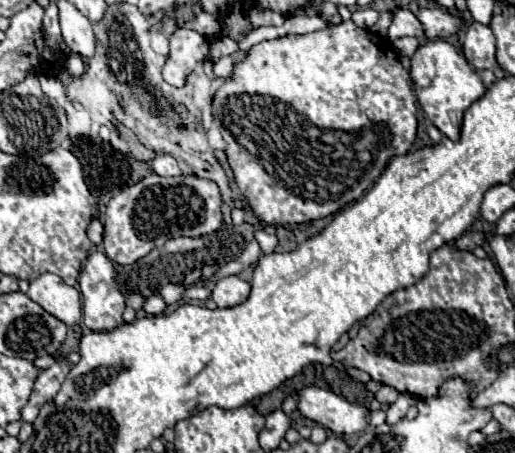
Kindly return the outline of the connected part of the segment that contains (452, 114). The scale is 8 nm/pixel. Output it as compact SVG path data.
M432 39L422 43L410 57L410 85L418 97L422 111L428 119L452 141L460 137L460 125L464 111L486 93L486 87L478 73L468 65L464 55L460 55L454 45L442 39Z

